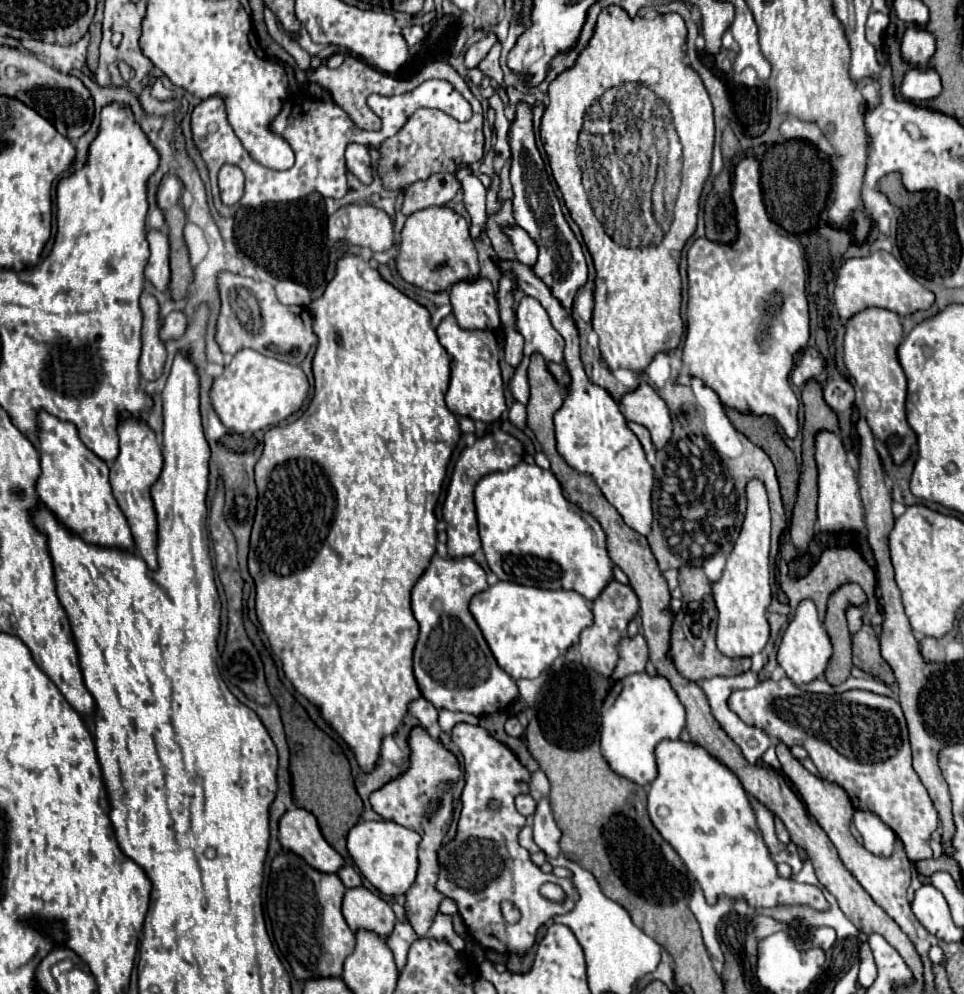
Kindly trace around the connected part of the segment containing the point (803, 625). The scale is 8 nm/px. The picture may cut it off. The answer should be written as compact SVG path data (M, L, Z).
M804 600L800 602L794 620L790 622L788 630L782 636L780 648L778 648L778 664L782 666L782 670L786 672L786 676L796 684L808 684L812 680L816 680L820 674L824 674L828 662L832 656L832 644L830 638L824 630L824 624L820 622L818 614L816 614L816 606L812 600Z

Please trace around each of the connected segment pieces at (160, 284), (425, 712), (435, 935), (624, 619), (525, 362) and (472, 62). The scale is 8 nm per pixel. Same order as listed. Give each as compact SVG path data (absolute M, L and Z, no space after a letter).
M152 230L148 234L150 242L150 260L146 266L146 280L150 280L160 292L168 292L168 278L170 278L170 266L168 266L168 238Z
M418 698L410 704L410 712L418 718L418 722L424 726L424 728L430 728L438 722L438 710L424 698Z
M436 914L428 934L428 938L432 940L440 940L440 942L448 942L456 952L462 952L464 950L464 940L454 932L452 928L452 918L450 916L444 916L444 914Z
M612 580L606 590L594 600L592 606L594 612L594 624L590 628L584 628L580 634L578 650L582 656L582 666L596 670L602 676L610 676L618 662L618 644L624 636L624 630L628 628L628 622L638 614L638 598L630 586L624 586L616 580Z
M524 356L520 366L516 368L512 380L510 380L510 392L512 396L520 402L520 404L526 404L529 401L530 391L527 377L527 369L529 366L530 358Z
M488 36L488 38L484 38L484 42L480 42L480 44L472 44L472 46L468 48L466 56L464 56L464 66L466 66L468 70L474 68L474 66L488 54L488 50L492 48L494 42L496 42L496 38L494 38L494 36Z

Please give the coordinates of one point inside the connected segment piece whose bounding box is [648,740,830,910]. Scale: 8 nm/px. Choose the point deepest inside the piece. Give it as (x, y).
(710, 823)

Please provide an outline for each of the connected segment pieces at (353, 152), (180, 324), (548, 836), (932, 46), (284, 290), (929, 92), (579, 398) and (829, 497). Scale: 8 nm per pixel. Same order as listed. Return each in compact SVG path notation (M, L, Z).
M350 144L346 148L346 164L348 164L348 170L362 184L370 184L372 182L372 160L370 160L370 154L368 154L366 146Z
M170 312L160 326L160 338L162 342L168 342L172 338L180 338L186 330L186 316L184 312Z
M542 798L534 812L534 842L540 846L540 850L546 852L548 858L556 858L560 854L560 830L554 822L548 798Z
M910 26L902 38L902 58L912 66L926 66L936 50L936 40L926 28Z
M280 280L276 284L276 296L282 304L298 304L298 306L308 306L310 304L310 292L292 280Z
M910 68L904 74L900 94L910 102L928 102L942 92L940 76L934 68Z
M496 260L496 268L502 274L512 274L518 288L522 288L524 294L534 296L540 300L540 304L548 310L552 326L560 332L564 338L564 360L570 370L572 382L566 390L566 400L562 408L554 416L556 426L556 440L558 440L558 452L564 456L564 460L584 472L590 474L606 500L618 510L622 520L636 530L642 536L650 534L652 526L652 484L654 484L654 470L648 464L644 450L638 442L638 438L632 434L632 430L626 426L626 418L622 416L618 402L600 386L592 384L582 368L580 362L580 348L578 348L578 332L572 324L570 314L560 306L560 302L552 296L552 292L546 288L546 284L532 272L530 266L524 266L518 260Z
M820 432L816 436L816 462L818 462L818 526L822 532L862 532L864 510L858 494L854 470L848 466L842 440L834 432Z

